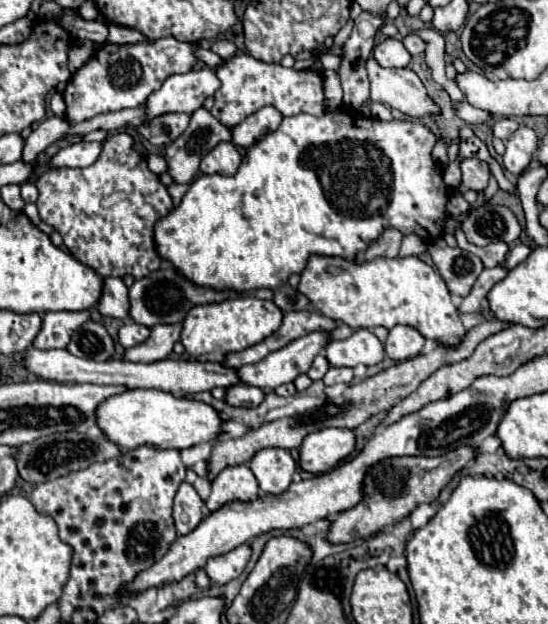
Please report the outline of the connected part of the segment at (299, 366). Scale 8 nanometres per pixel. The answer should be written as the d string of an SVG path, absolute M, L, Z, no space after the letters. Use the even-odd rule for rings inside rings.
M313 332L303 338L293 340L281 350L275 350L267 358L257 364L241 366L237 370L237 378L243 384L271 388L275 390L281 384L293 382L299 374L305 374L313 362L313 358L327 346L325 332Z

